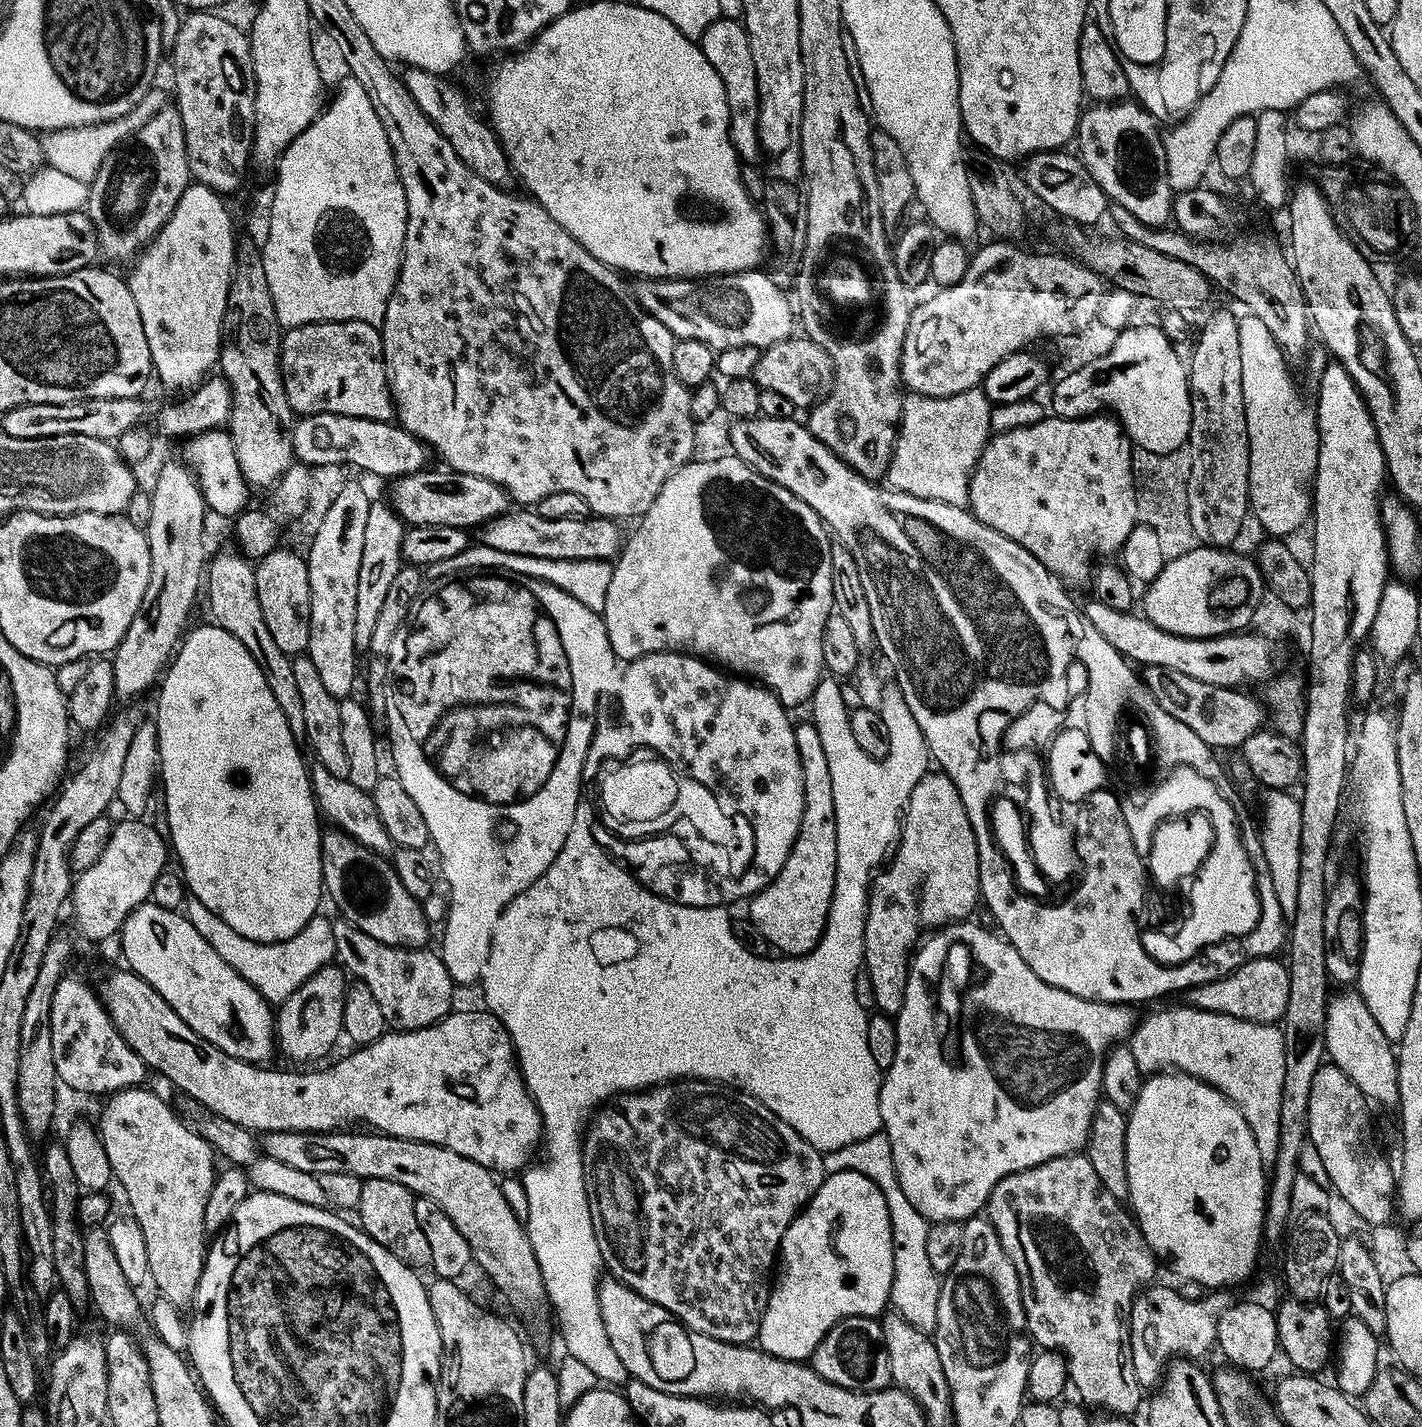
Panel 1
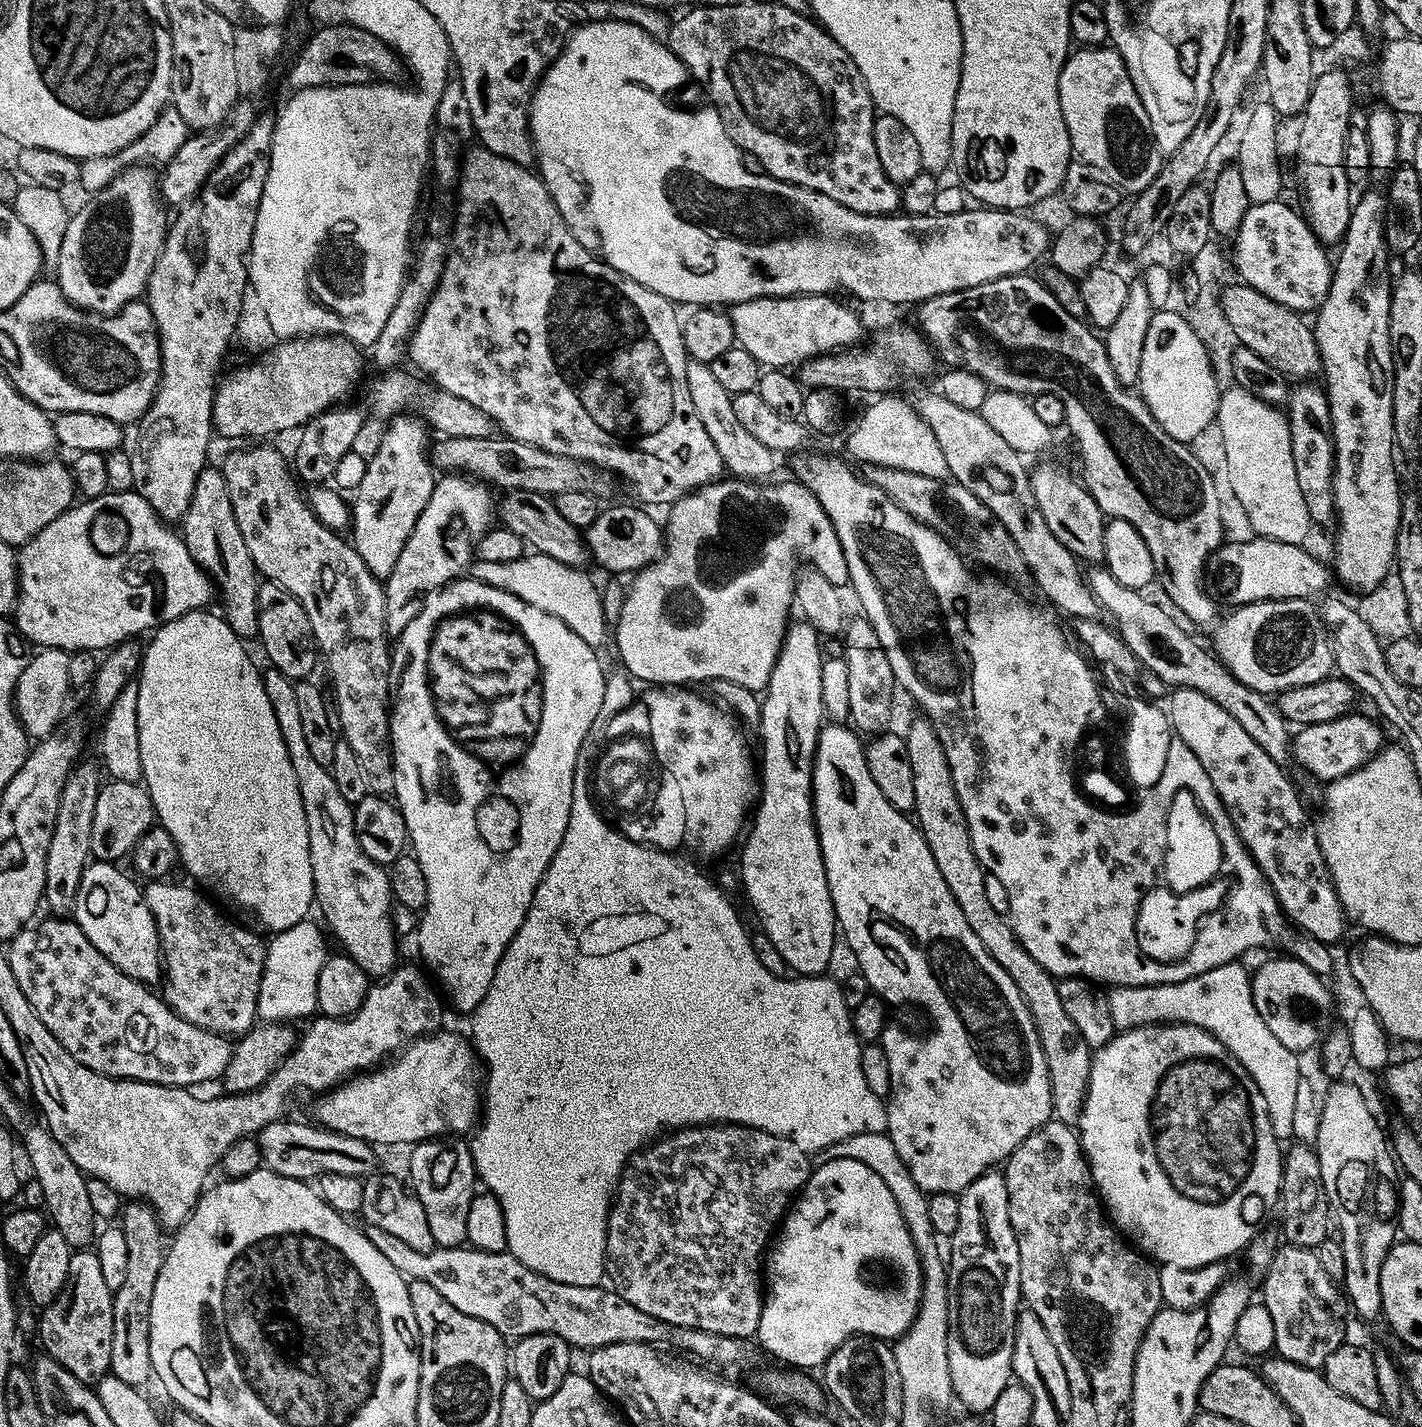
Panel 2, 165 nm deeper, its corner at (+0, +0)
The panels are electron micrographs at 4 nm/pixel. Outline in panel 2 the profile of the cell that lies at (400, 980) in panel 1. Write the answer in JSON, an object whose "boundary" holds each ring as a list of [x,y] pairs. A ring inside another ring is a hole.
{"boundary":[[[271,666],[263,669],[266,698],[270,698],[270,706],[274,706],[274,718],[278,718],[278,730],[282,730],[282,742],[286,742],[286,750],[294,762],[294,774],[298,778],[298,790],[302,794],[302,806],[306,810],[306,826],[310,838],[310,870],[314,874],[314,904],[324,915],[323,923],[327,931],[336,935],[336,940],[341,944],[343,951],[351,956],[362,970],[372,978],[383,978],[392,971],[392,951],[396,944],[394,939],[394,897],[392,886],[388,877],[389,869],[383,864],[374,862],[358,846],[358,838],[354,830],[353,805],[342,798],[342,794],[335,784],[331,771],[324,768],[314,758],[310,758],[310,750],[302,730],[302,721],[298,711],[298,701],[294,695],[295,683],[286,674]]]}

